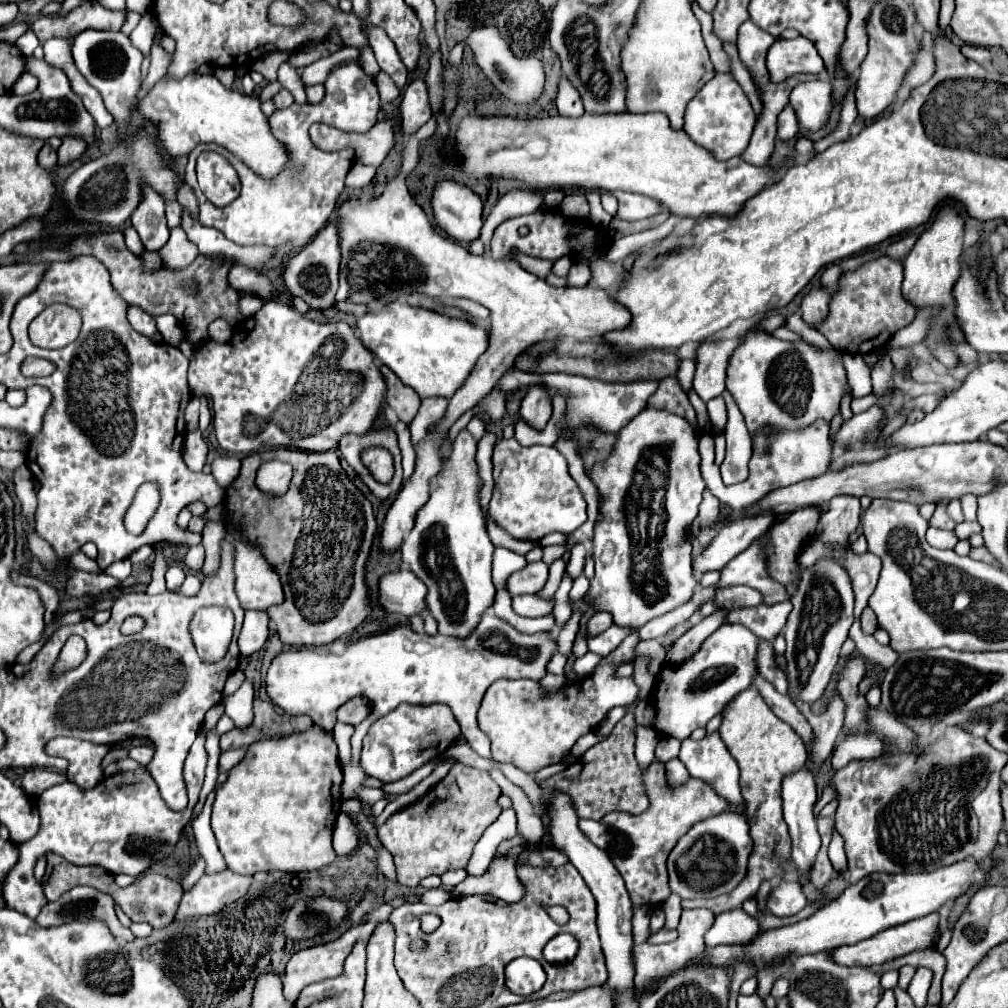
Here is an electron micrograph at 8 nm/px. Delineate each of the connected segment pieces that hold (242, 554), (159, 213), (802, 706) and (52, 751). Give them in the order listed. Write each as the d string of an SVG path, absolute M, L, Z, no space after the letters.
M228 529L228 539L236 549L234 573L236 573L236 595L244 609L268 609L270 605L278 605L284 601L282 585L274 569L270 569L268 561L262 557L260 549L254 545L246 545L242 541L242 533L238 529Z
M142 183L142 201L132 213L132 227L140 233L146 251L158 251L168 241L168 227L164 217L164 199L154 189Z
M834 695L828 699L828 709L826 715L817 715L810 711L810 705L798 699L793 702L800 712L808 718L814 733L816 733L816 741L812 745L812 753L814 753L814 761L824 761L834 747L836 735L840 735L842 731L842 723L844 723L844 701Z
M58 737L47 743L45 752L54 757L66 757L69 761L68 780L74 781L82 789L90 789L102 781L104 773L100 763L110 749L110 745L94 745L74 737Z

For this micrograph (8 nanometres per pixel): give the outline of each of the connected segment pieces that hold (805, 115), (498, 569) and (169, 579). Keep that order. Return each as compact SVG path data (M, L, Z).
M830 81L800 83L790 95L790 107L796 111L800 127L808 131L822 129L832 113L832 85Z
M496 547L496 549L494 549L492 579L494 579L494 585L496 585L496 587L504 585L502 581L504 581L510 573L514 573L514 571L518 571L518 569L522 569L522 567L526 567L526 559L524 559L522 555L518 555L518 553L514 553L514 551L506 549L506 547Z
M168 565L168 569L166 569L166 587L168 587L168 591L174 591L176 587L180 587L184 577L186 575L184 575L184 571L180 567Z

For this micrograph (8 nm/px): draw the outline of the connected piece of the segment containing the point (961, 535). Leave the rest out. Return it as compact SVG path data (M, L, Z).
M972 521L972 523L960 523L958 527L956 527L956 537L958 539L968 539L972 533L980 533L982 529L980 529L980 525L976 523L976 521Z

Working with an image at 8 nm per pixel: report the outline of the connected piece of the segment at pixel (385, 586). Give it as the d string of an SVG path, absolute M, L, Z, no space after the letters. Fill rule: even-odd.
M400 569L390 571L378 581L378 605L386 613L402 613L412 617L426 607L426 585L414 573Z

